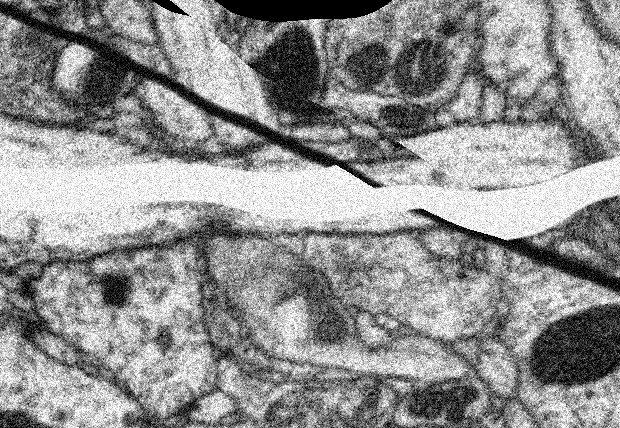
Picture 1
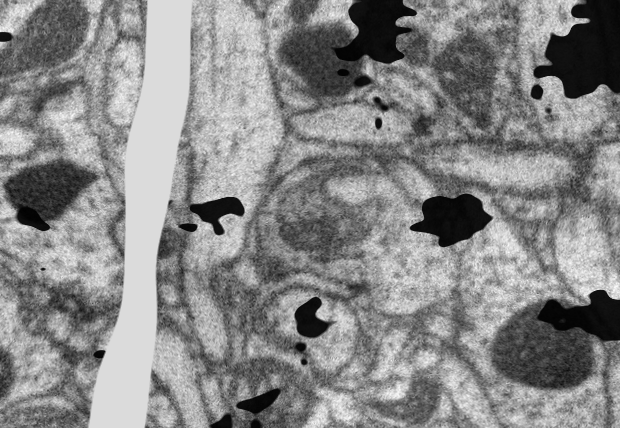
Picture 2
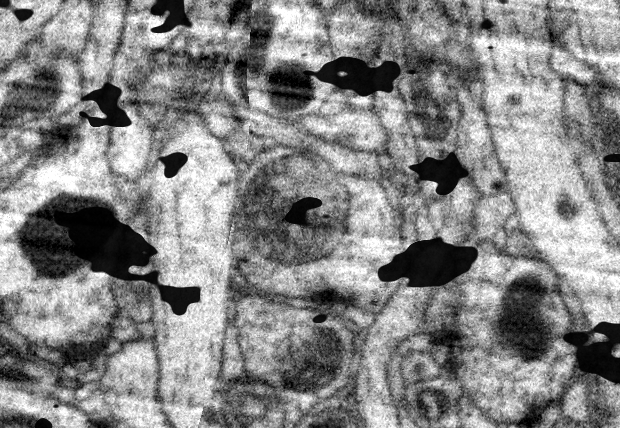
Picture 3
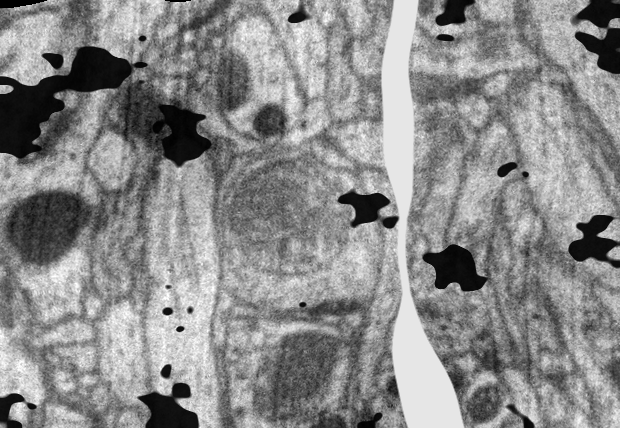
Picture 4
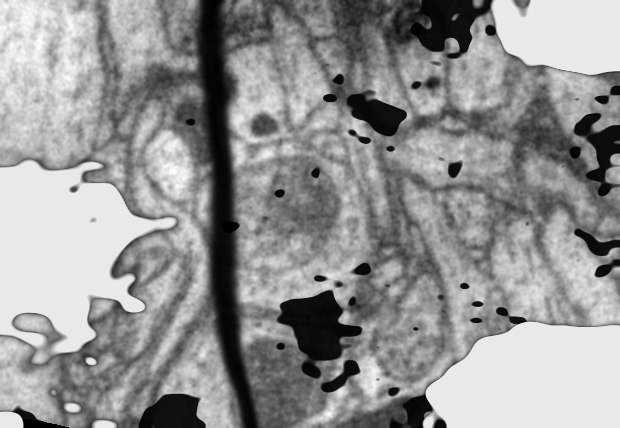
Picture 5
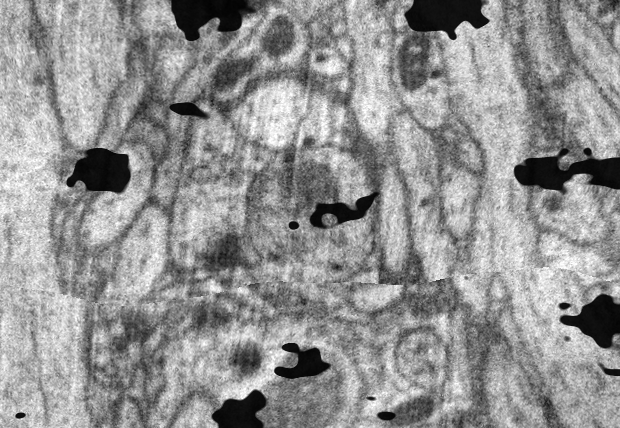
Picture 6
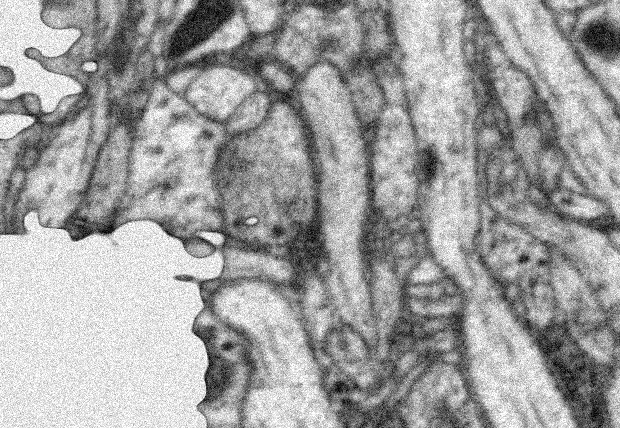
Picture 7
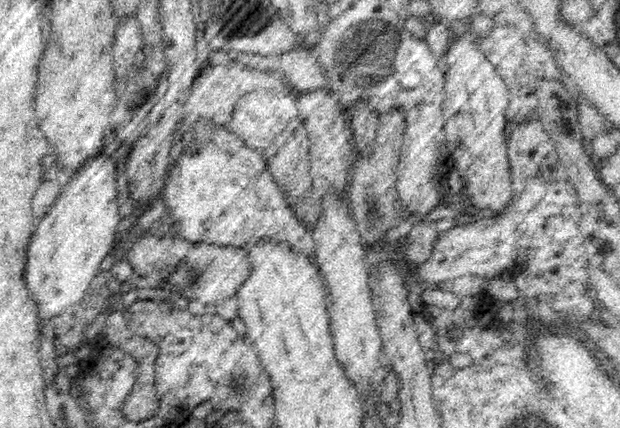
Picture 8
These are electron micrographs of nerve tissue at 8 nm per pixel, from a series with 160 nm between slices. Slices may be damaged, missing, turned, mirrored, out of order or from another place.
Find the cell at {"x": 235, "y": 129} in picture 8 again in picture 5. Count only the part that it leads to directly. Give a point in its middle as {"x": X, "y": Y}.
{"x": 246, "y": 100}

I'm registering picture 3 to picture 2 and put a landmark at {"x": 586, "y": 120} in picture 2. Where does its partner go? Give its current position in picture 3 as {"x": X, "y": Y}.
{"x": 536, "y": 101}

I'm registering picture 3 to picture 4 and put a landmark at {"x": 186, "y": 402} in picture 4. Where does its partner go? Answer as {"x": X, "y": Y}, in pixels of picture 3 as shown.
{"x": 188, "y": 412}

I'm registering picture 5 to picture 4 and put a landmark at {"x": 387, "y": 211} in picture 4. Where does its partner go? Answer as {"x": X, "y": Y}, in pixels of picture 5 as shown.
{"x": 376, "y": 224}

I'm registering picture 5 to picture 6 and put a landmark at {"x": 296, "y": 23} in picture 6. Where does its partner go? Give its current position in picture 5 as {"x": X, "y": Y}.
{"x": 264, "y": 7}

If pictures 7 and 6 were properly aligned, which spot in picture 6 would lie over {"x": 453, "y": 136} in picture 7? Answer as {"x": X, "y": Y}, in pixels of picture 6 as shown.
{"x": 513, "y": 153}

